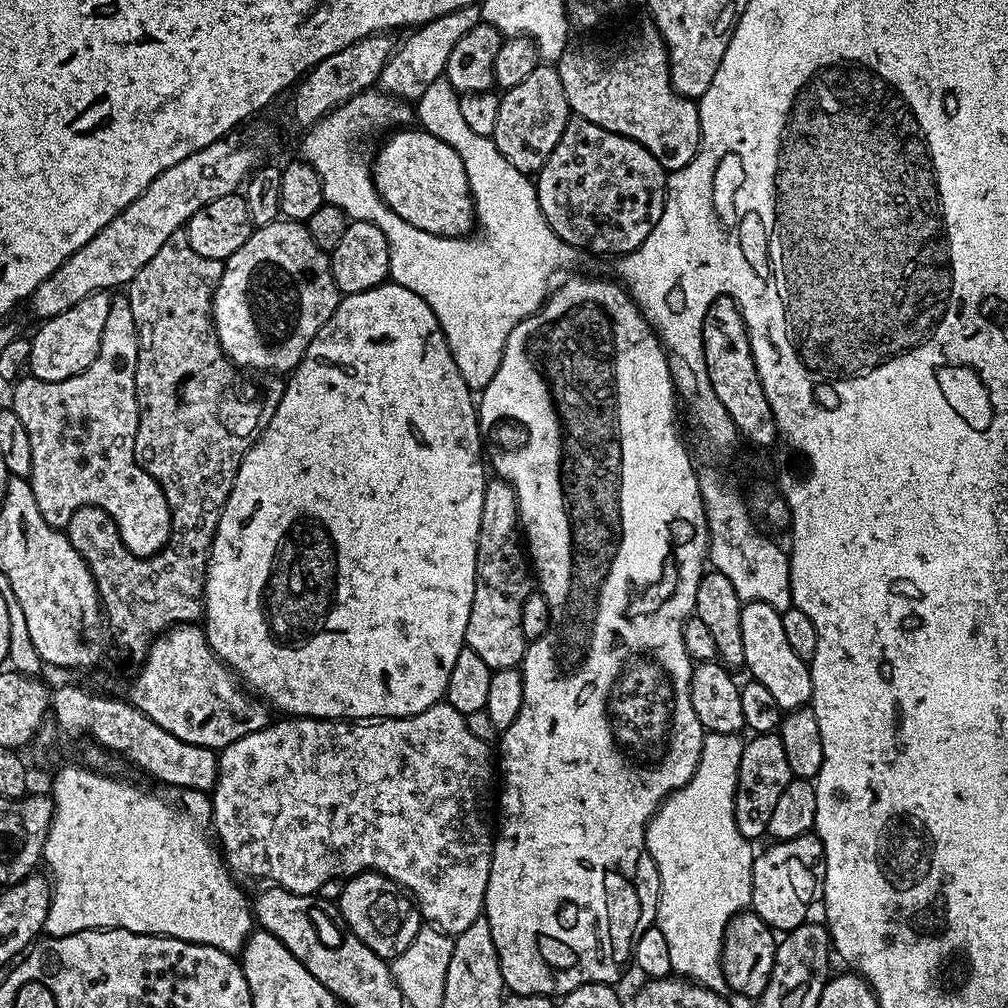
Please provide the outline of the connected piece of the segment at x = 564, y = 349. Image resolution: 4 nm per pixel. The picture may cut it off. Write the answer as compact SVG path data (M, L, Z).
M612 279L612 280L564 280L564 281L562 281L562 282L561 282L561 284L560 284L560 288L559 288L559 284L558 284L558 286L556 286L556 287L553 287L553 288L552 288L552 289L551 289L551 292L550 292L550 295L549 295L549 297L548 297L548 299L547 299L547 300L545 300L545 301L544 301L544 304L543 304L543 305L542 305L542 307L541 307L541 308L539 308L539 309L538 309L538 311L536 311L536 313L534 313L534 314L533 314L533 316L530 316L530 317L528 317L528 319L527 319L527 320L523 320L523 321L522 321L522 322L518 322L518 326L514 326L514 330L510 330L510 338L506 338L506 342L505 342L505 343L504 343L504 353L503 353L503 354L502 354L502 362L501 362L501 363L500 363L500 365L499 365L499 366L498 366L498 374L497 374L497 375L496 375L496 376L495 376L495 377L494 377L494 378L490 378L490 386L486 386L486 387L485 387L485 388L483 388L483 390L482 390L482 391L481 391L481 392L480 392L480 393L479 393L479 396L478 396L478 415L479 415L479 417L480 417L480 431L481 431L481 433L482 433L482 436L483 436L483 439L484 439L484 440L485 440L485 441L486 441L486 460L487 460L487 463L488 463L488 464L489 464L489 465L490 465L490 468L491 468L491 471L492 471L492 468L493 468L493 470L494 470L494 471L496 471L496 472L493 472L493 473L495 473L495 475L496 475L496 476L497 476L497 477L499 477L499 479L502 479L502 480L504 480L504 481L505 481L505 482L507 482L507 484L510 484L510 485L512 485L512 487L513 487L513 488L515 488L515 490L516 490L516 505L517 505L517 506L518 506L518 510L519 510L519 511L520 511L520 526L521 526L521 529L522 529L522 532L523 532L523 535L524 535L524 536L525 536L525 537L526 537L526 551L527 551L527 553L528 553L528 555L529 555L529 557L530 557L530 564L531 564L531 567L532 567L532 568L533 568L533 569L534 569L534 580L535 580L535 583L536 583L536 584L537 584L537 585L538 585L538 588L539 588L539 591L541 591L541 592L543 592L543 593L544 593L544 597L545 597L545 598L546 598L546 602L547 602L547 603L548 603L548 615L549 615L549 617L550 617L550 623L549 623L549 625L548 625L548 629L547 629L547 630L546 630L546 634L542 634L542 635L541 635L541 636L539 636L539 638L537 638L537 639L536 639L536 640L534 640L534 641L531 641L531 643L529 643L529 644L528 644L528 645L527 645L527 647L525 647L525 650L524 650L524 658L523 658L523 661L522 661L522 663L521 663L521 664L520 664L520 665L519 665L519 670L520 670L520 677L522 677L522 679L524 679L524 681L523 681L523 682L522 682L522 706L521 706L521 707L520 707L520 713L519 713L519 714L518 714L518 718L514 718L514 722L510 722L510 726L509 726L509 727L508 727L508 728L506 728L506 729L503 729L503 732L502 732L502 739L501 739L501 740L500 740L500 741L499 741L499 744L498 744L498 747L499 747L499 746L500 746L500 752L499 752L499 748L498 748L498 768L499 768L499 771L500 771L500 768L501 768L501 770L502 770L502 771L504 771L504 789L502 789L502 790L501 790L501 792L500 792L500 789L499 789L499 792L498 792L498 827L497 827L497 828L496 828L496 829L495 829L495 832L494 832L494 855L493 855L493 858L492 858L492 861L491 861L491 862L490 862L490 878L489 878L489 879L488 879L488 898L487 898L487 901L486 901L486 918L487 918L487 919L488 919L488 921L489 921L489 922L490 922L490 934L491 934L491 935L492 935L492 937L493 937L493 938L494 938L494 942L495 942L495 943L496 943L496 949L497 949L497 950L498 950L498 962L499 962L499 963L500 963L500 966L501 966L501 968L503 968L503 970L504 970L504 986L505 986L505 989L507 989L507 991L508 991L508 992L509 992L509 993L512 993L512 994L553 994L553 993L552 993L552 992L556 992L556 993L555 993L555 994L563 994L563 993L565 993L565 992L569 992L569 991L570 991L570 990L574 990L574 989L575 989L575 988L576 988L576 986L577 986L577 985L578 985L578 984L589 984L589 983L590 983L590 982L602 982L602 983L603 983L603 984L610 984L610 985L615 985L615 984L616 984L616 983L617 983L617 981L616 981L616 976L620 976L620 975L622 975L622 974L623 974L623 972L624 972L624 967L626 967L626 966L627 966L627 967L629 967L629 964L630 964L630 961L631 961L631 958L632 958L632 946L633 946L633 945L634 945L634 944L636 944L636 943L637 943L637 942L638 942L638 938L639 938L639 937L640 937L640 935L641 935L641 934L642 934L642 930L646 930L646 929L647 929L647 928L649 928L649 926L650 926L650 922L652 922L652 921L655 921L655 918L656 918L656 902L657 902L657 899L658 899L658 881L657 881L657 879L656 879L656 863L655 863L655 862L654 862L654 858L653 858L653 857L652 857L652 856L649 856L649 854L648 854L648 848L647 848L647 846L646 846L646 830L647 830L647 829L648 829L648 826L647 826L647 823L648 823L648 821L649 821L649 819L650 819L650 817L651 817L651 816L653 816L653 815L654 815L654 814L655 814L655 813L656 813L656 809L657 809L657 807L658 807L658 802L659 802L659 801L661 801L661 800L663 800L663 799L664 799L664 797L665 797L665 795L666 795L666 794L667 794L667 793L670 793L670 792L673 792L673 791L674 791L674 790L676 790L676 789L678 789L678 788L680 788L680 786L681 786L681 784L684 784L684 783L686 783L686 781L688 781L688 778L689 778L689 776L692 776L692 775L693 775L693 774L694 774L694 770L695 770L695 769L696 769L696 761L697 761L697 759L698 759L698 753L699 753L699 752L700 752L700 751L701 751L701 750L702 750L702 742L703 742L703 741L704 741L704 737L705 737L705 735L706 735L706 733L705 733L705 731L704 731L704 728L703 728L703 727L702 727L702 726L701 726L701 725L700 725L700 724L699 724L699 722L698 722L698 721L697 721L697 720L696 720L696 715L695 715L695 714L694 714L694 706L690 706L690 705L689 705L689 704L688 704L688 682L689 682L689 679L690 679L690 657L689 657L689 654L688 654L688 651L687 651L687 650L686 650L686 646L685 646L685 645L684 645L684 642L683 642L683 639L682 639L682 626L683 626L683 624L684 624L684 623L686 623L686 622L687 622L687 621L688 621L688 617L689 617L689 615L690 615L690 610L692 610L692 609L695 609L695 606L696 606L696 581L697 581L697 579L698 579L698 578L699 578L699 577L701 577L701 576L703 576L703 575L704 575L704 573L705 573L705 571L706 571L706 533L705 533L705 520L704 520L704 512L703 512L703 504L702 504L702 498L701 498L701 497L700 497L700 496L698 496L698 495L697 495L697 491L696 491L696 478L695 478L695 474L694 474L694 472L693 472L693 471L692 471L692 470L690 470L690 452L689 452L689 449L688 449L688 448L687 448L687 447L686 447L686 449L684 449L684 448L680 448L680 436L679 436L679 434L678 434L678 433L676 433L676 432L672 432L672 400L673 400L673 401L674 401L674 389L673 389L673 384L672 384L672 378L671 378L671 372L670 372L670 370L669 370L669 369L668 369L668 368L667 368L667 367L666 367L666 363L665 363L665 352L664 352L664 346L663 346L663 343L660 343L660 342L658 342L658 340L657 340L657 337L656 337L656 336L655 336L655 335L652 335L652 334L650 334L650 325L649 325L649 323L648 323L648 321L647 321L647 320L645 320L645 319L643 319L643 318L642 318L642 317L641 317L641 314L640 314L640 308L639 308L639 306L638 306L638 305L637 305L637 304L633 304L633 303L632 303L632 297L631 297L631 296L629 296L629 295L627 295L627 294L626 294L626 292L625 292L625 289L624 289L624 288L623 288L623 287L620 287L620 286L618 286L618 284L617 284L617 281L616 281L616 280L615 280L615 279Z

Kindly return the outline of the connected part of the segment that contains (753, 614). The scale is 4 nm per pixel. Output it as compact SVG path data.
M750 601L742 610L742 654L744 668L753 680L762 682L766 690L778 701L782 710L803 708L812 703L812 669L809 661L798 658L790 641L786 639L786 629L782 626L781 611L764 601Z

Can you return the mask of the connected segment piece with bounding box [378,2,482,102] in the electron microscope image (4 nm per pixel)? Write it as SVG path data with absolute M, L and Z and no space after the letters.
M473 2L470 6L460 7L450 14L417 27L401 46L399 43L391 58L384 64L383 70L380 71L379 87L387 94L400 99L409 102L419 101L425 93L426 86L430 86L431 82L443 75L450 52L458 44L458 39L480 24L481 19L480 4Z

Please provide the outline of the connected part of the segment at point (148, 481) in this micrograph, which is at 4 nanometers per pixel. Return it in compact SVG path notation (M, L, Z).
M116 294L110 302L110 314L106 314L106 327L102 330L102 342L94 362L62 382L35 380L32 376L16 380L10 406L18 418L22 418L26 434L30 434L29 477L34 502L38 502L38 510L42 510L42 518L46 518L52 528L64 530L70 518L81 510L99 510L116 523L118 534L130 554L157 556L168 545L172 515L166 494L136 460L134 442L140 417L136 401L137 366L138 326L134 322L134 310L130 310L127 295Z

